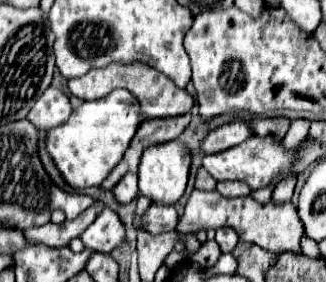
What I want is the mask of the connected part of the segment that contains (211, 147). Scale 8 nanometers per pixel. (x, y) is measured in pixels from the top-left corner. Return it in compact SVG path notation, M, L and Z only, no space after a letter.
M233 121L229 125L223 125L215 131L211 131L203 141L203 149L205 149L205 153L219 153L233 145L239 145L241 141L245 141L253 135L255 135L253 129L245 121Z

